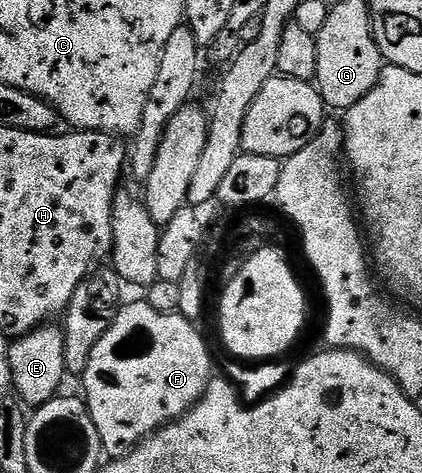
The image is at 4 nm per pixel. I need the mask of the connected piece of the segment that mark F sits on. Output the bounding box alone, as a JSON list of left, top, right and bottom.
[82,301,214,457]

